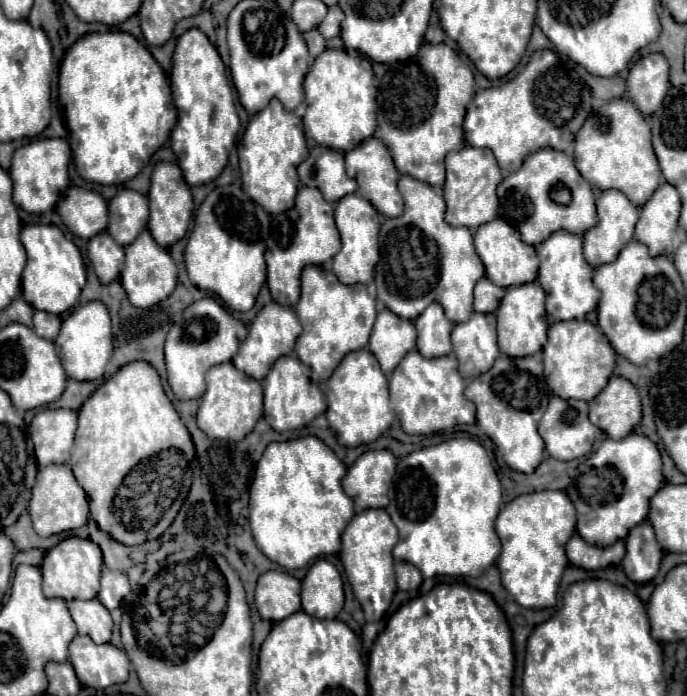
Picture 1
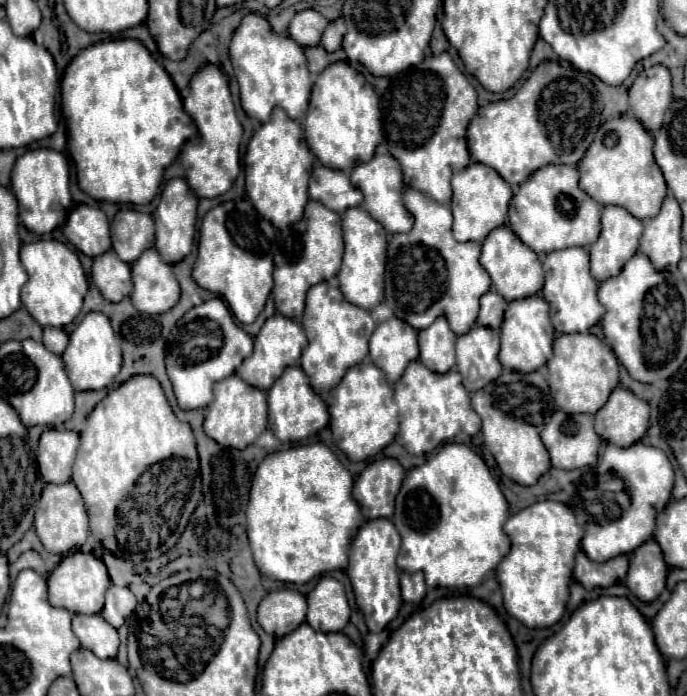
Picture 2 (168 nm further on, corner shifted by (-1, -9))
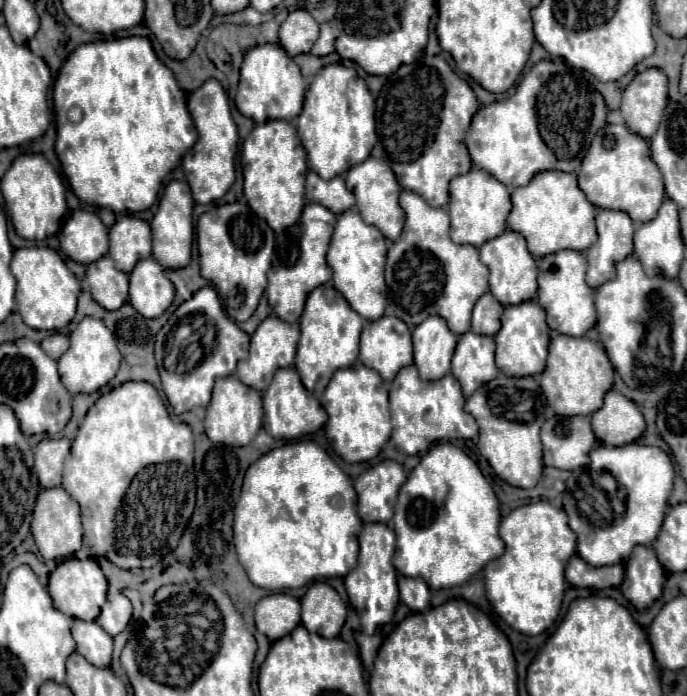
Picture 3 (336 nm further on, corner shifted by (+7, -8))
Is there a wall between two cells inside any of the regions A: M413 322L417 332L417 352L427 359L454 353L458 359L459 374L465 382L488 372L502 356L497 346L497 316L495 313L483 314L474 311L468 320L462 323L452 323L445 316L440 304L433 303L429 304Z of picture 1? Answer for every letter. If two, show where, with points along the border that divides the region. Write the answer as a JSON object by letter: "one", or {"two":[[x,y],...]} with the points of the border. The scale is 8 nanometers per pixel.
{"A":{"two":[[455,323],[450,333],[453,352]]}}

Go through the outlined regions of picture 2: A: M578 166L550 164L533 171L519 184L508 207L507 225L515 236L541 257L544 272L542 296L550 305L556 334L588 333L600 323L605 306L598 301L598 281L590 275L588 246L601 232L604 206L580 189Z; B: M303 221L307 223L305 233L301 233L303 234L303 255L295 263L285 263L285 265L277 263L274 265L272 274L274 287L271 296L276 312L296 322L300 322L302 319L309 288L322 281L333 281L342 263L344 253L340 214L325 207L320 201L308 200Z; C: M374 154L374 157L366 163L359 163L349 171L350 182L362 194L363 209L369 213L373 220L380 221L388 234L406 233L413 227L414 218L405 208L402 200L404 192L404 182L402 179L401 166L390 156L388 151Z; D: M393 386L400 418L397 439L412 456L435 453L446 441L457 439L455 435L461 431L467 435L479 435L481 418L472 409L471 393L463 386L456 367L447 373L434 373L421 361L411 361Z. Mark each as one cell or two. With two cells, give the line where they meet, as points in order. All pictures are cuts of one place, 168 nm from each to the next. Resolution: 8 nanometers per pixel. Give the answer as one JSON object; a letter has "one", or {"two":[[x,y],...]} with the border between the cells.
{"A":{"two":[[587,248],[569,246],[552,250],[542,255]]},"B":"one","C":"one","D":"one"}

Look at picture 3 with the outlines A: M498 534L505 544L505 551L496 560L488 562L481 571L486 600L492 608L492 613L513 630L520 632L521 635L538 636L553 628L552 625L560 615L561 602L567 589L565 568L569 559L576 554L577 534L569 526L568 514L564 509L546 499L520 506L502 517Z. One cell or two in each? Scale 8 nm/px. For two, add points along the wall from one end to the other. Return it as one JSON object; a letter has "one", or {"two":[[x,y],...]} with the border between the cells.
{"A":"one"}

